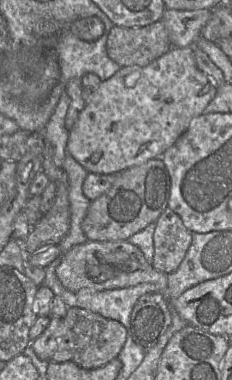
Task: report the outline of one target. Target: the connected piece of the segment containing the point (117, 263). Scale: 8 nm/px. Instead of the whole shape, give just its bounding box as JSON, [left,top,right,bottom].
[56,241,168,296]

